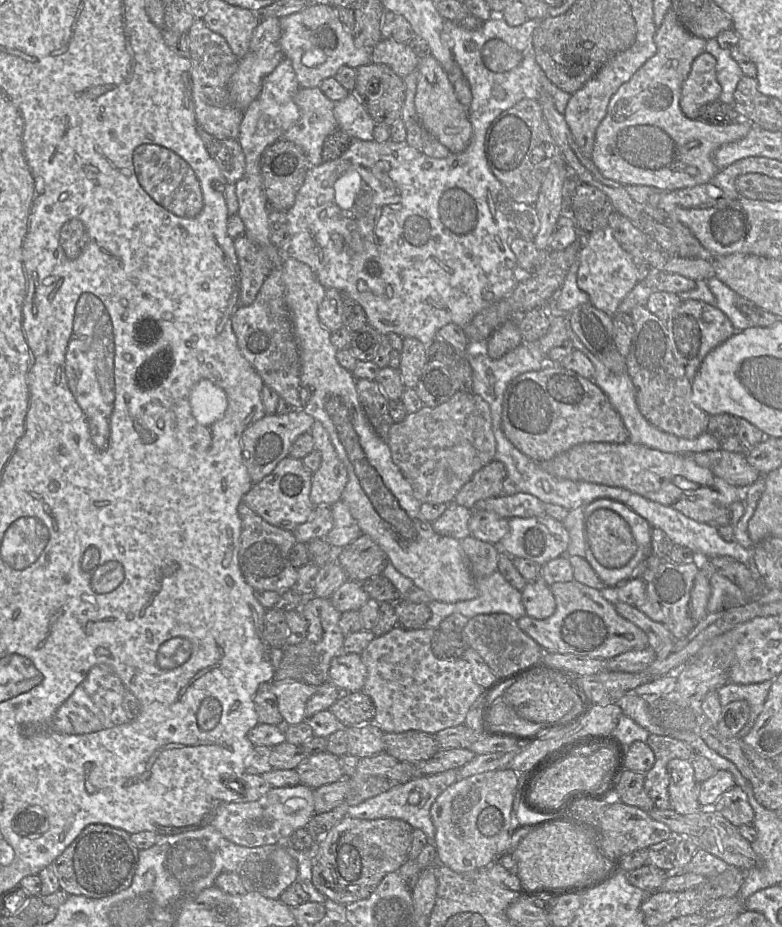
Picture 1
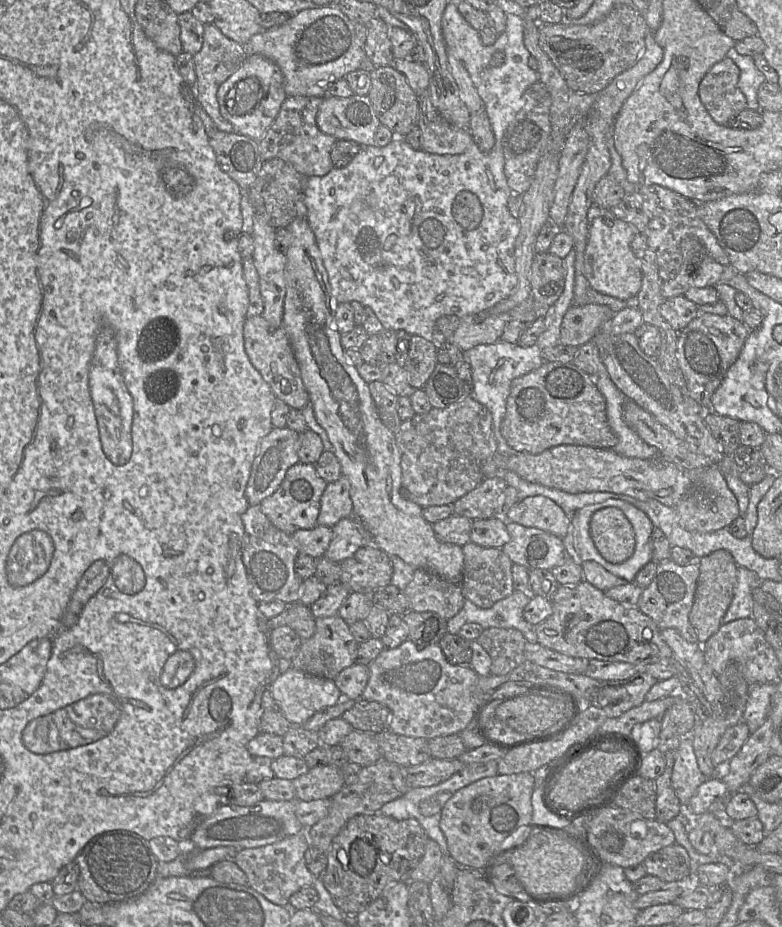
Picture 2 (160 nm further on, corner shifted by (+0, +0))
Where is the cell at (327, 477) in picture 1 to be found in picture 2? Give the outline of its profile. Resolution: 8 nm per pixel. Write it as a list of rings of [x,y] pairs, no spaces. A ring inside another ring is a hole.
[[[342,475],[337,481],[328,483],[321,501],[317,524],[334,527],[343,518],[353,516],[353,504],[350,497],[350,481]]]

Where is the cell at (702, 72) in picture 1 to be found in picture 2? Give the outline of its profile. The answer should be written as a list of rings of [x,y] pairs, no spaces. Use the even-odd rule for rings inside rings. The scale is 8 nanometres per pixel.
[[[730,58],[714,64],[699,84],[699,97],[714,121],[723,126],[747,109],[747,100],[738,86],[740,69]]]

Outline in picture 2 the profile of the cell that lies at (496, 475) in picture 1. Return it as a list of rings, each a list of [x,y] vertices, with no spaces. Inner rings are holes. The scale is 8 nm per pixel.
[[[501,476],[484,478],[475,489],[453,503],[453,513],[471,520],[500,516],[501,499],[506,487],[506,481]]]

